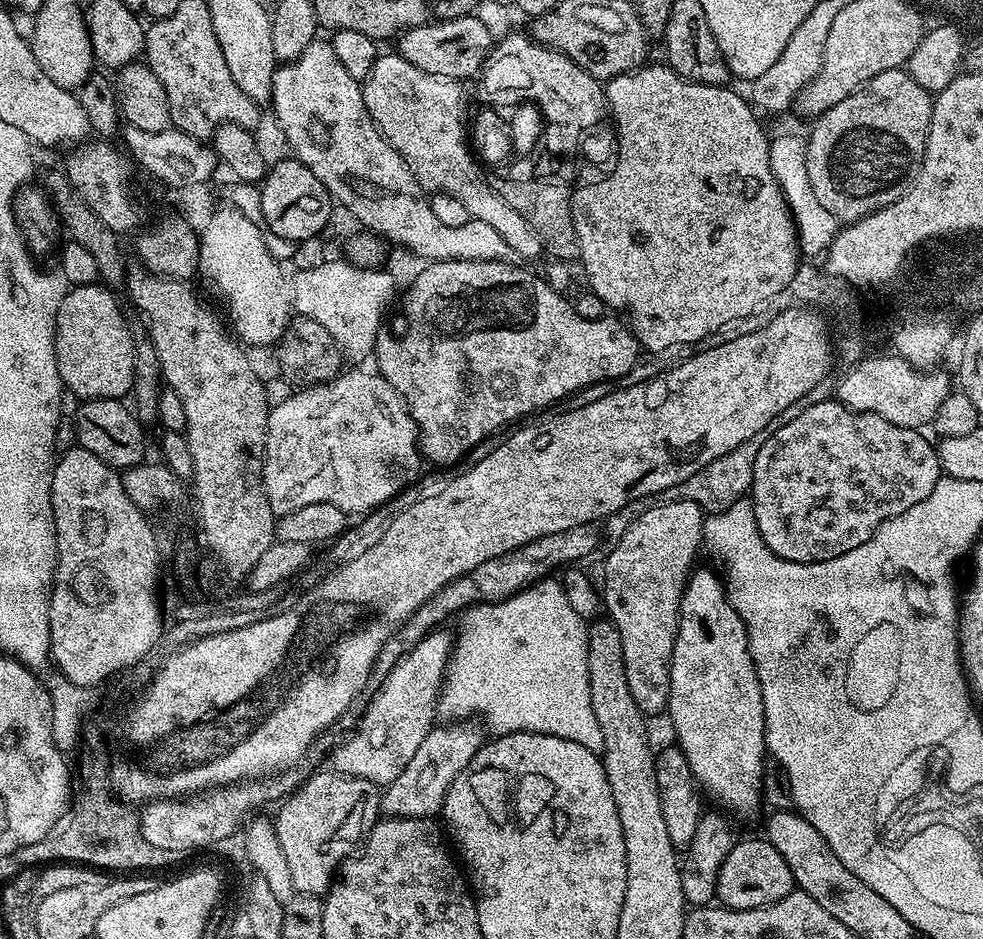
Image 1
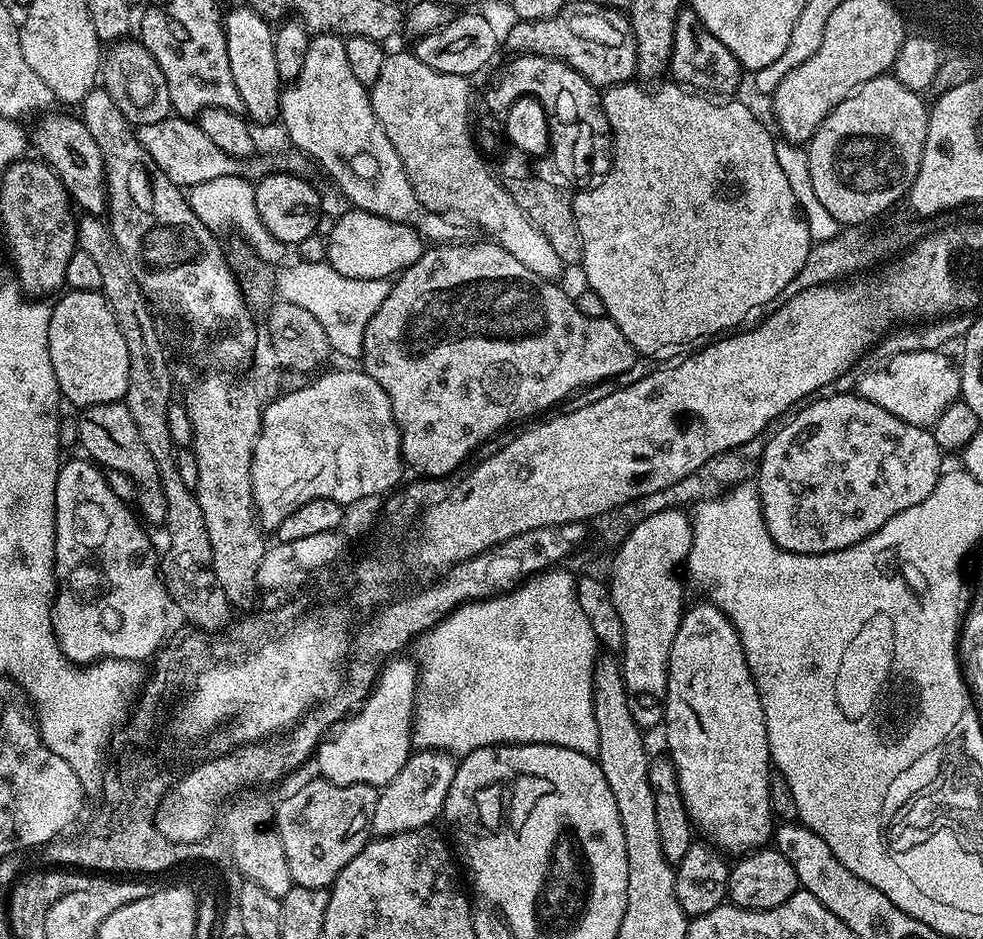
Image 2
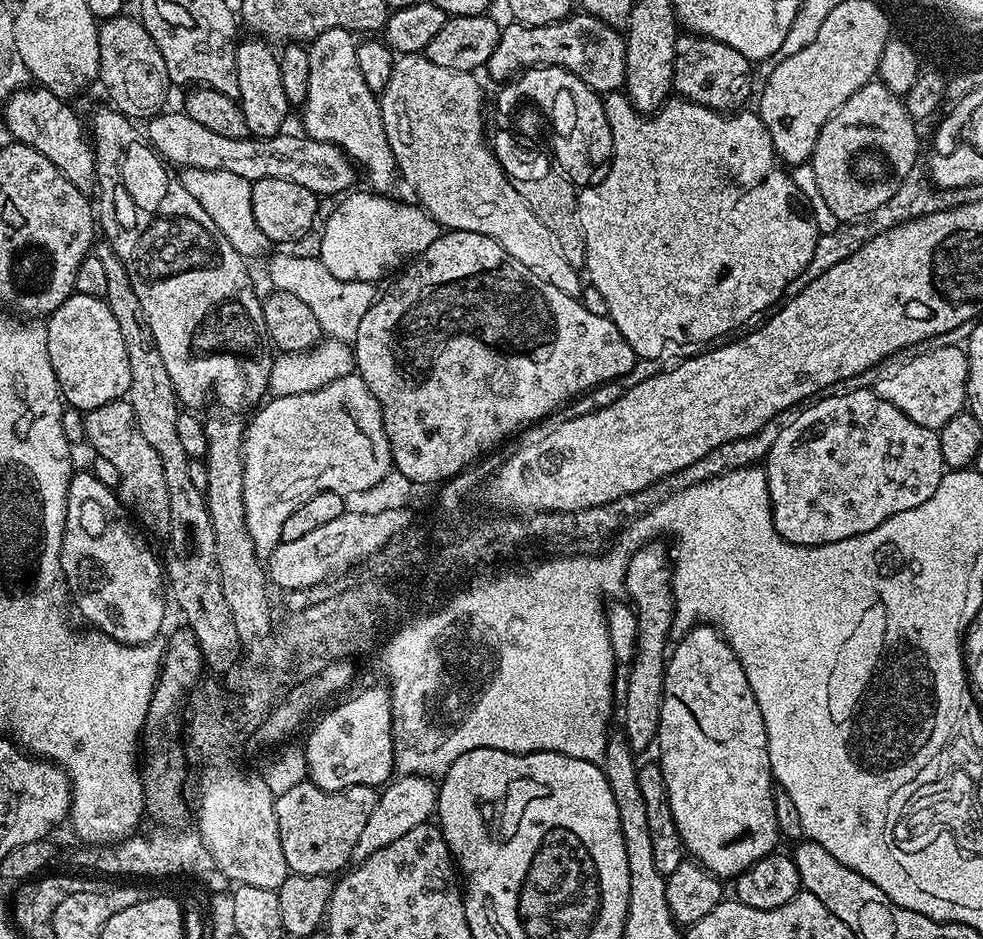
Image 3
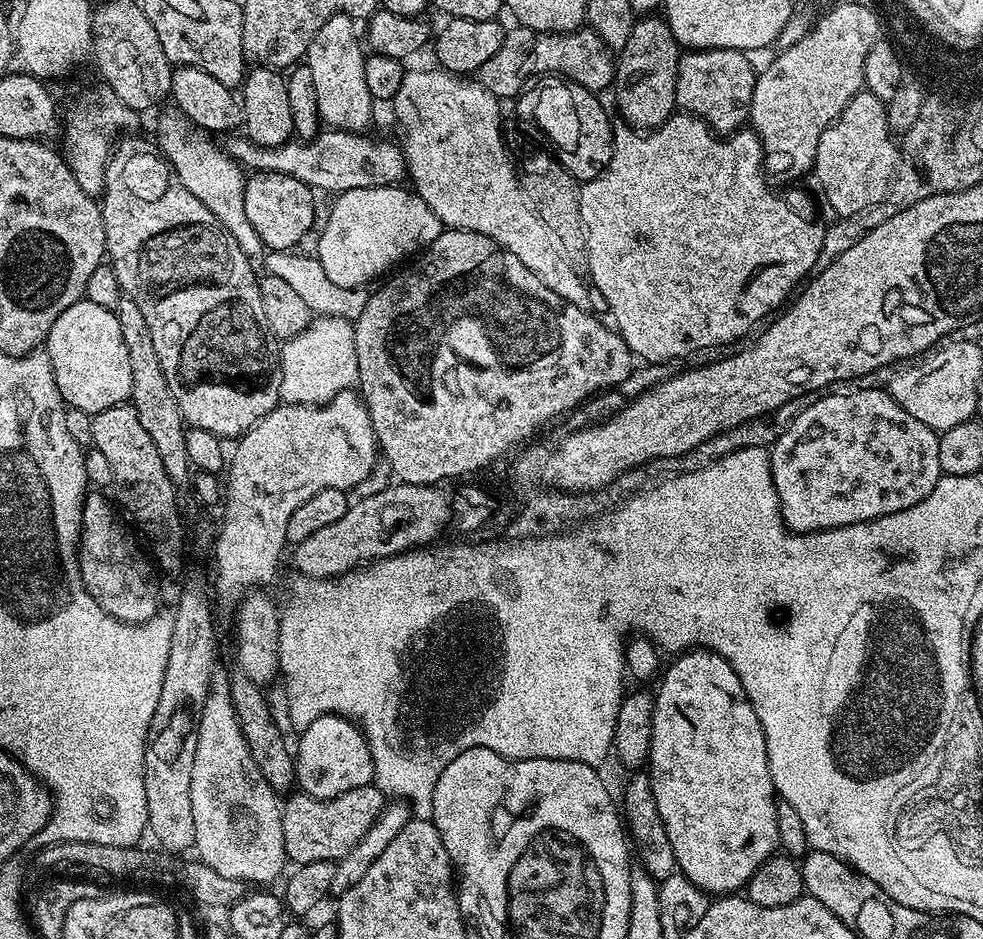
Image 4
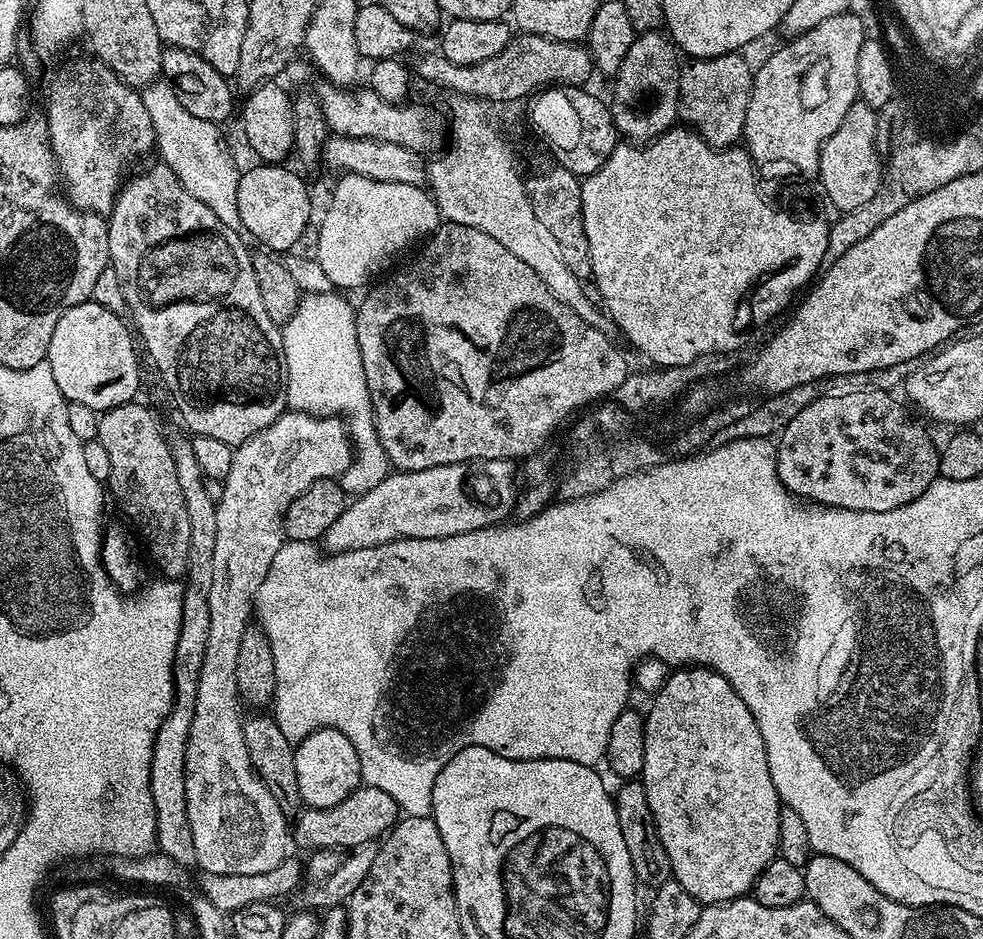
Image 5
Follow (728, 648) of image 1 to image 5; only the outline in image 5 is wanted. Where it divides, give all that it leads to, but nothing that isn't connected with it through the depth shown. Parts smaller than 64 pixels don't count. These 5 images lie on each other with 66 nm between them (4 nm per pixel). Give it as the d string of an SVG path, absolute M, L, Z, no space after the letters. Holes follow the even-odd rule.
M680 666L669 675L666 686L655 693L652 709L646 712L644 725L646 726L646 762L642 779L646 790L646 802L650 802L650 814L654 814L654 826L662 846L666 850L666 858L670 858L672 867L672 879L677 880L695 900L701 905L725 904L728 900L737 900L738 897L751 893L758 874L778 856L778 822L780 821L781 802L776 792L774 782L770 778L770 766L766 758L766 746L762 734L758 730L758 722L754 722L754 714L742 702L742 698L730 686L722 674L718 674L712 668L699 666Z

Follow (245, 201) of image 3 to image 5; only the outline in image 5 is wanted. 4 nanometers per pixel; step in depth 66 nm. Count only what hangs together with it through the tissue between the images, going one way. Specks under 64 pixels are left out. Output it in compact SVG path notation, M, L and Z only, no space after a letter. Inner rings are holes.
M157 80L141 89L140 93L143 105L149 111L151 125L154 126L155 149L160 154L161 163L173 170L182 186L204 206L209 206L226 226L239 231L241 218L238 217L237 194L241 169L228 152L225 140L220 138L221 127L197 118L186 110L168 81Z

